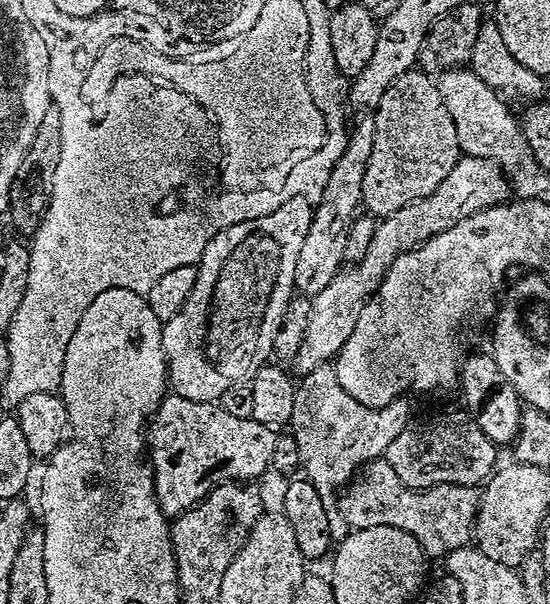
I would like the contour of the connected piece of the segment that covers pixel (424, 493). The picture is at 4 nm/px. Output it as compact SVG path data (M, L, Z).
M387 459L371 461L343 490L345 525L353 530L366 527L394 527L414 535L429 558L443 559L465 548L473 540L476 513L480 509L481 490L470 485L435 485L429 489L411 489L394 475Z

